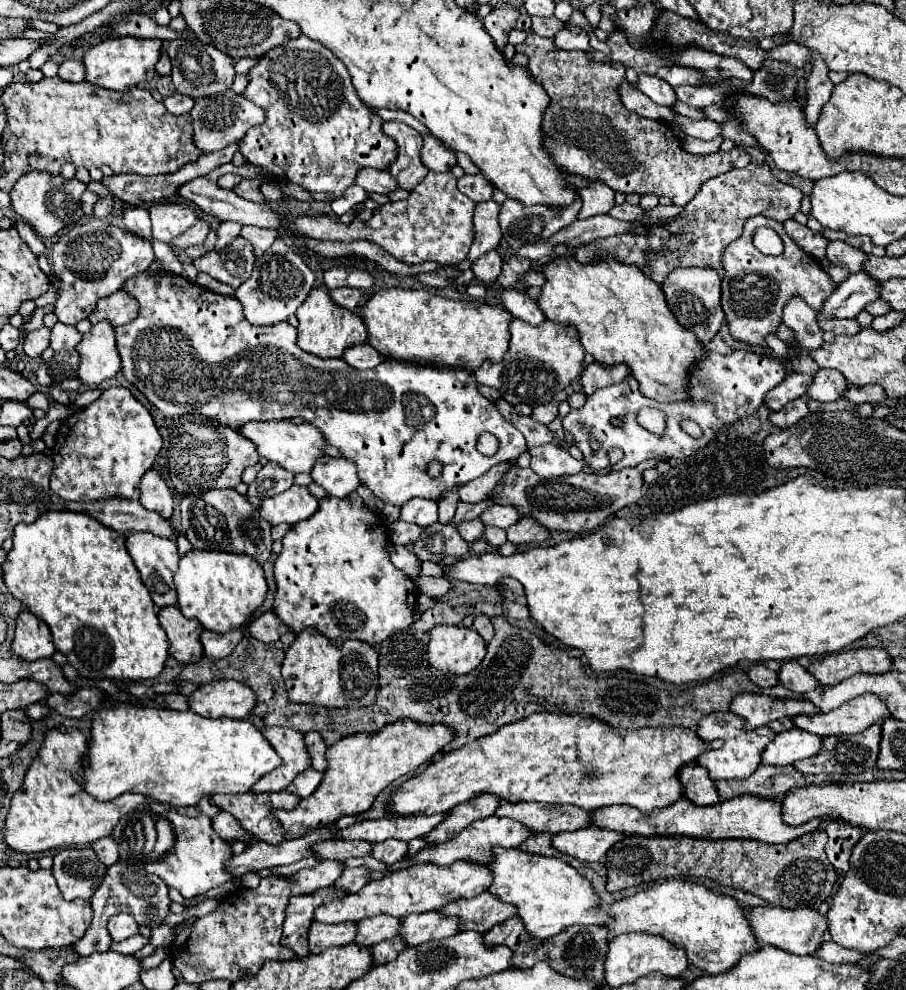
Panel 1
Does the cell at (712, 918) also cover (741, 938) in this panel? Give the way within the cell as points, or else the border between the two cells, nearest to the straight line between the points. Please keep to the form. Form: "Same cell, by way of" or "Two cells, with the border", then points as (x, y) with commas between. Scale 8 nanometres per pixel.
Same cell, by way of (722, 931)

